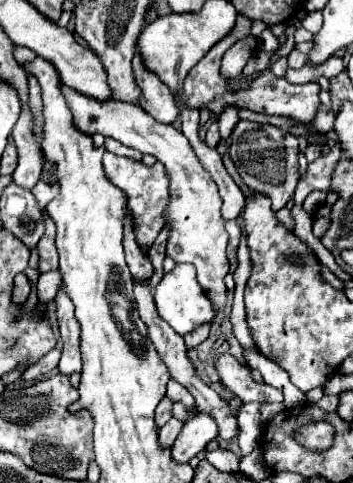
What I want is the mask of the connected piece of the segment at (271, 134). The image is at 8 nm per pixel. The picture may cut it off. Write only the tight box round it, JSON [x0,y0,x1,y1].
[229,120,299,212]

